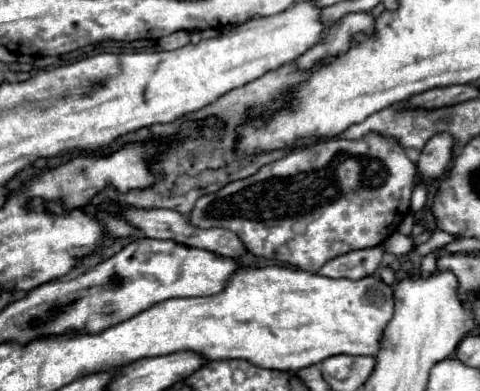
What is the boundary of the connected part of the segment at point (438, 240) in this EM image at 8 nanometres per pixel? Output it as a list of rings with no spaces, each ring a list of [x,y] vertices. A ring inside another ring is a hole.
[[[434,231],[432,233],[432,237],[426,241],[426,243],[422,243],[422,245],[416,245],[414,247],[414,251],[418,253],[418,255],[428,255],[428,253],[432,253],[432,251],[436,251],[436,249],[440,249],[440,247],[444,247],[444,245],[448,245],[448,243],[452,243],[452,239],[456,239],[456,237],[452,237],[452,235],[448,235],[448,233],[444,233],[444,231]]]

